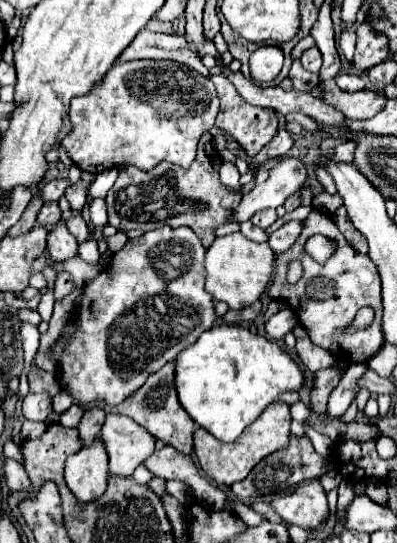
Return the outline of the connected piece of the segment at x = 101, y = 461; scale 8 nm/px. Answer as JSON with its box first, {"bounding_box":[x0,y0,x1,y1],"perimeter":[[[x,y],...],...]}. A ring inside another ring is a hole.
{"bounding_box":[65,442,107,504],"perimeter":[[[101,442],[93,448],[81,448],[77,454],[69,456],[65,464],[65,482],[79,504],[97,500],[107,488],[107,456]]]}

